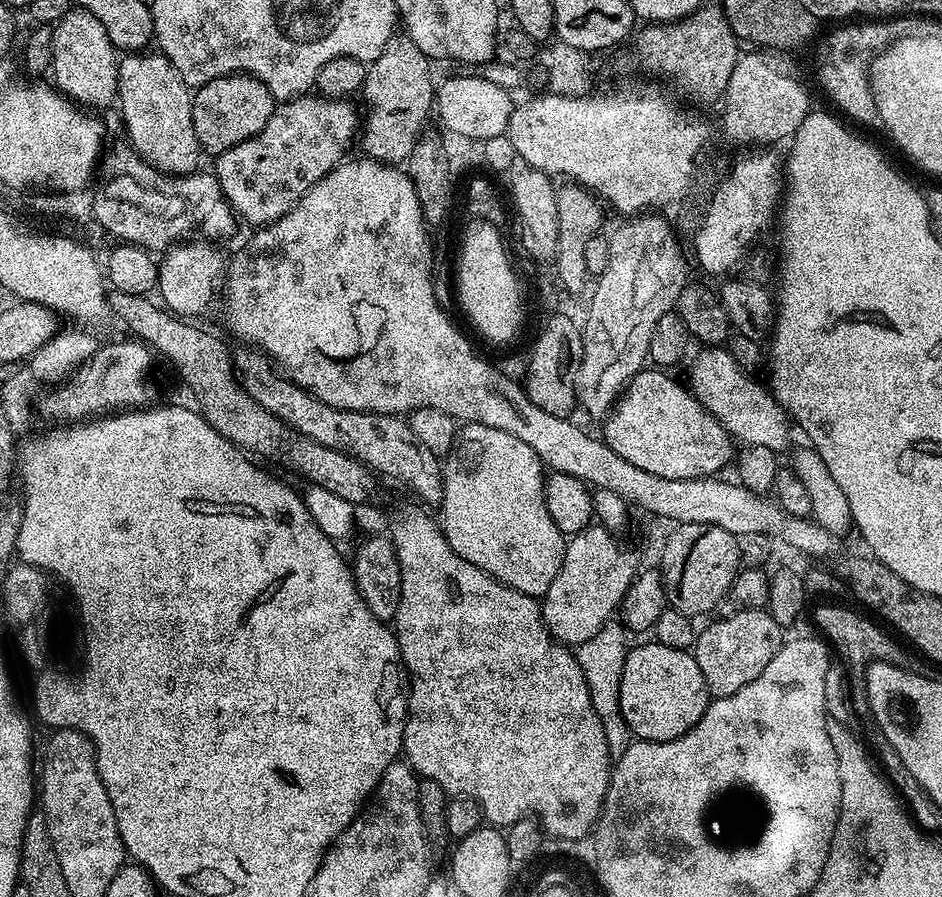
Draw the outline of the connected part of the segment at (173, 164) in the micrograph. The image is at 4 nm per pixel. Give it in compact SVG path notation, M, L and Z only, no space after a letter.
M129 53L117 65L117 101L129 143L160 172L188 175L199 169L198 162L202 157L202 149L194 133L192 94L163 53L150 53Z

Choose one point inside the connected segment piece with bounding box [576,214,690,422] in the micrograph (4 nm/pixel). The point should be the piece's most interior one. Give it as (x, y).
(646, 274)

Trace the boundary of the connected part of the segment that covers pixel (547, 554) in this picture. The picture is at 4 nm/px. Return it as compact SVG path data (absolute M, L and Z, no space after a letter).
M468 422L459 429L452 451L443 461L442 471L444 498L438 505L438 520L453 550L498 582L527 596L543 598L546 590L550 590L550 582L554 582L554 574L558 574L562 566L566 538L558 526L554 526L550 510L546 510L546 472L536 452L530 450L526 442L514 438L514 434L506 434L506 430Z

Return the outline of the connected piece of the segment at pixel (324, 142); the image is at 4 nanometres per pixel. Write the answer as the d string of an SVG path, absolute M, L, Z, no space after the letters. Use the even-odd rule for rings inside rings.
M319 94L296 96L277 103L270 114L270 122L254 138L230 146L230 150L215 157L214 175L222 186L222 194L230 202L233 212L251 226L263 226L285 216L293 206L330 170L334 170L349 155L348 147L354 144L362 116L351 99L328 99Z

